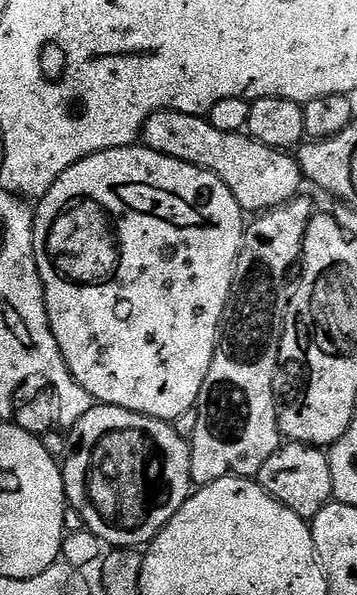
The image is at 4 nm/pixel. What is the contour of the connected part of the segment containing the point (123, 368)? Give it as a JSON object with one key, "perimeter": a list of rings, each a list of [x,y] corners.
{"perimeter":[[[137,143],[121,149],[95,153],[74,163],[74,167],[62,171],[54,187],[50,187],[50,191],[46,191],[46,195],[39,198],[34,216],[34,255],[44,284],[44,302],[50,331],[54,331],[54,339],[58,339],[62,359],[66,359],[66,367],[72,378],[82,387],[82,391],[90,394],[93,402],[122,407],[126,411],[134,411],[138,415],[169,423],[175,423],[178,415],[194,409],[202,391],[202,383],[206,383],[210,363],[216,354],[216,342],[224,319],[224,308],[227,307],[228,297],[232,294],[232,280],[244,247],[246,214],[240,208],[238,199],[234,199],[230,187],[226,187],[226,183],[222,183],[222,179],[218,179],[218,175],[210,171],[190,163],[182,163],[182,159],[170,159]]]}

